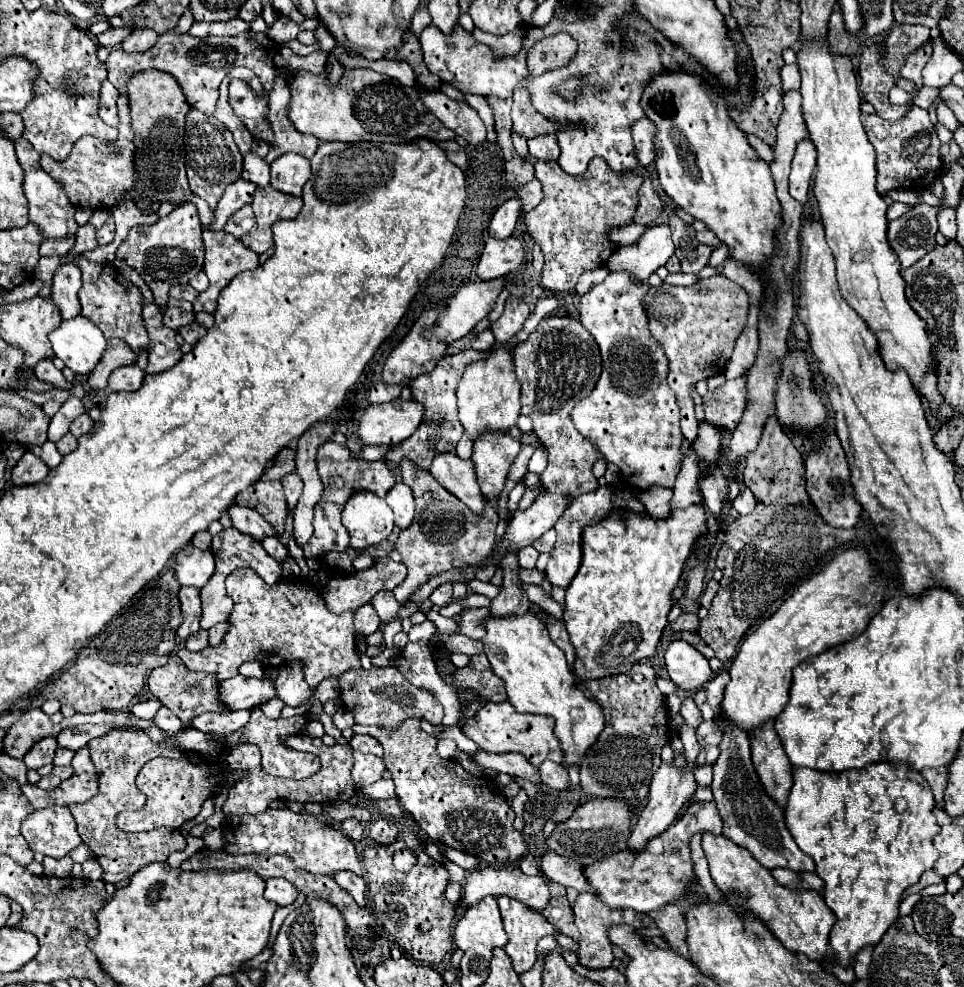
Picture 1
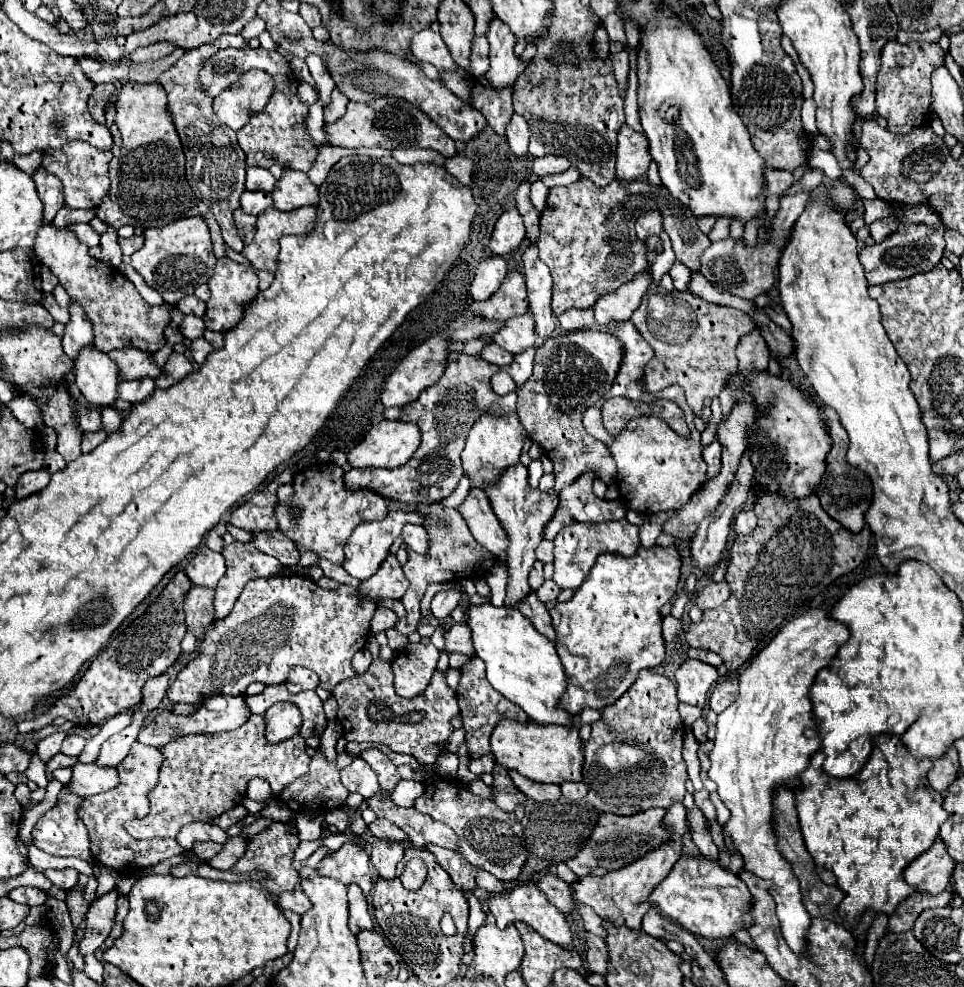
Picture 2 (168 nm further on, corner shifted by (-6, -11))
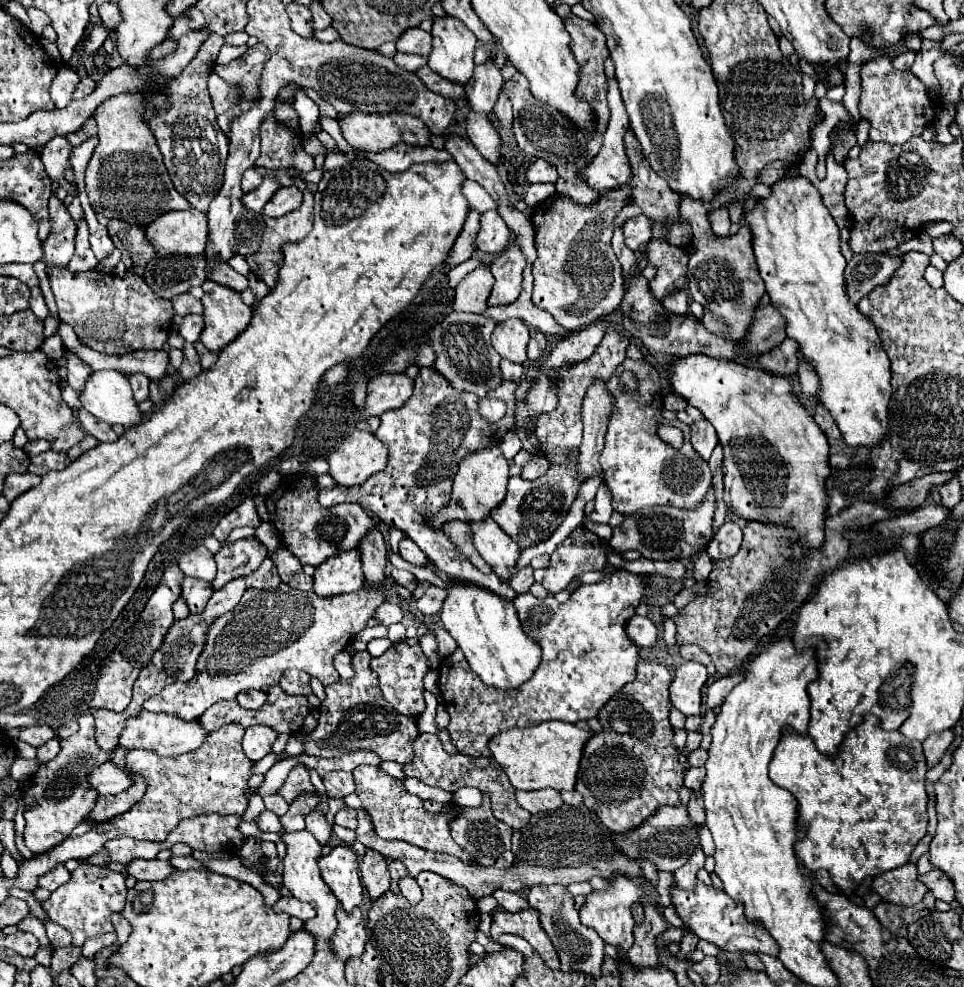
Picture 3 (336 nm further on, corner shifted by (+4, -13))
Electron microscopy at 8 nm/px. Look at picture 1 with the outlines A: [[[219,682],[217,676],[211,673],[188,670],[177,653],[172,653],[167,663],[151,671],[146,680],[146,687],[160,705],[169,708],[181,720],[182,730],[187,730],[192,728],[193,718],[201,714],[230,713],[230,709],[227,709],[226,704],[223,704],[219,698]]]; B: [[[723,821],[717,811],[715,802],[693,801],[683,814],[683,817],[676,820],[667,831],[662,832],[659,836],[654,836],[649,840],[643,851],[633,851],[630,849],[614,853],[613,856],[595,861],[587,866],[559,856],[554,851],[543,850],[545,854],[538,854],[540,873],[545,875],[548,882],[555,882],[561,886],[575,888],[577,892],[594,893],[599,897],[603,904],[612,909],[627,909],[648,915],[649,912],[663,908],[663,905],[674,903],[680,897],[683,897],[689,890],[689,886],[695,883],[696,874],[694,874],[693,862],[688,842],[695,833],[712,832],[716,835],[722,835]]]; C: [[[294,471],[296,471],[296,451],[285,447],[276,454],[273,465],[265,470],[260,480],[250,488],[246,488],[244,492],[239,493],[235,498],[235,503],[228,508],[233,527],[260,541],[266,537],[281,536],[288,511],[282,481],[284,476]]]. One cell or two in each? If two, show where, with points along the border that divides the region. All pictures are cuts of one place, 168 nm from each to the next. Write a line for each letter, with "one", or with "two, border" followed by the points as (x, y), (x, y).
A: one
B: two, border (582, 865), (581, 873), (593, 891)
C: two, border (235, 503), (247, 505), (254, 509), (271, 526), (276, 535)

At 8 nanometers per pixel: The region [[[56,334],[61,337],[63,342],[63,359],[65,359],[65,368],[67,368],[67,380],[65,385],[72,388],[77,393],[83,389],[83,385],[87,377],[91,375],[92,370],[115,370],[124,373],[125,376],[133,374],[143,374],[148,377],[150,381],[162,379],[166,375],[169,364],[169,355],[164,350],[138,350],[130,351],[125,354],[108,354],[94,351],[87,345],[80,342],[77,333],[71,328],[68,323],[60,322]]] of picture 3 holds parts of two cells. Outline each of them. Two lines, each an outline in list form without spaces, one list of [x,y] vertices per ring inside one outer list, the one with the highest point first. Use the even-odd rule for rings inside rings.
[[[60,322],[56,334],[61,337],[63,345],[82,358],[92,370],[115,370],[125,376],[143,374],[150,381],[162,379],[166,375],[169,355],[164,350],[138,350],[125,354],[101,353],[80,342],[75,330],[64,322]]]
[[[66,346],[63,347],[63,359],[65,359],[65,368],[67,368],[67,380],[65,385],[72,388],[72,390],[77,393],[83,389],[83,385],[87,377],[91,375],[91,366],[87,365],[82,358],[72,350],[68,349]]]

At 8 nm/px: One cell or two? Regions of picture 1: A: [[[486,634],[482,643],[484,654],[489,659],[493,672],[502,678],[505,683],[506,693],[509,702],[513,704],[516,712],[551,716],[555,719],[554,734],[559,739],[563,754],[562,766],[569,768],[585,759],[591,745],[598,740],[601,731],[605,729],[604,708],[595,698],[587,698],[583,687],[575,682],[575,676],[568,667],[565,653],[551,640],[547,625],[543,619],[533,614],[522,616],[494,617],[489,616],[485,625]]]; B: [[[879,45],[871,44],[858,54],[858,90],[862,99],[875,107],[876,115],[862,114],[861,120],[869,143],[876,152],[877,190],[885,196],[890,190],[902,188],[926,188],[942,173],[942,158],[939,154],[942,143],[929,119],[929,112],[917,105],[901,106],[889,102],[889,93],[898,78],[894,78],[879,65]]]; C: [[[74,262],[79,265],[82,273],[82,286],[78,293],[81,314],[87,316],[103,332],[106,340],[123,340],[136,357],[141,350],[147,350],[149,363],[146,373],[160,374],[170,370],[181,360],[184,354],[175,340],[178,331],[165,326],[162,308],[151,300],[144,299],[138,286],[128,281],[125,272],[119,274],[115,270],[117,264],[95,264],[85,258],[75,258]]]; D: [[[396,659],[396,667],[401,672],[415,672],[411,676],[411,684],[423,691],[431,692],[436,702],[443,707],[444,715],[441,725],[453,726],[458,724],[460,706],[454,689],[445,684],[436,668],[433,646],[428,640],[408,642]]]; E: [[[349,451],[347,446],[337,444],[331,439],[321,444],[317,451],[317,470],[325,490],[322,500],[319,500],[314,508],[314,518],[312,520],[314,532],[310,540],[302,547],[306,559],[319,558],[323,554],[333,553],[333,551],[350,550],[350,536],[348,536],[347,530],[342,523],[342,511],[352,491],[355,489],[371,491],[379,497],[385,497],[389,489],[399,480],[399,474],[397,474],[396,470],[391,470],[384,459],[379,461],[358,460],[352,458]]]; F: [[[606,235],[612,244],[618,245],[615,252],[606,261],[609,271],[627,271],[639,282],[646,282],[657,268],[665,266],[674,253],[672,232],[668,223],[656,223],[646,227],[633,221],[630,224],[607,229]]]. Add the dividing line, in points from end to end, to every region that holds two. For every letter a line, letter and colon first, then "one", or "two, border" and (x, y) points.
A: one
B: two, border (911, 104), (894, 121), (885, 120), (876, 115)
C: two, border (144, 299), (141, 302), (141, 316), (149, 339), (148, 351)
D: one
E: one
F: two, border (646, 227), (632, 243), (618, 247)

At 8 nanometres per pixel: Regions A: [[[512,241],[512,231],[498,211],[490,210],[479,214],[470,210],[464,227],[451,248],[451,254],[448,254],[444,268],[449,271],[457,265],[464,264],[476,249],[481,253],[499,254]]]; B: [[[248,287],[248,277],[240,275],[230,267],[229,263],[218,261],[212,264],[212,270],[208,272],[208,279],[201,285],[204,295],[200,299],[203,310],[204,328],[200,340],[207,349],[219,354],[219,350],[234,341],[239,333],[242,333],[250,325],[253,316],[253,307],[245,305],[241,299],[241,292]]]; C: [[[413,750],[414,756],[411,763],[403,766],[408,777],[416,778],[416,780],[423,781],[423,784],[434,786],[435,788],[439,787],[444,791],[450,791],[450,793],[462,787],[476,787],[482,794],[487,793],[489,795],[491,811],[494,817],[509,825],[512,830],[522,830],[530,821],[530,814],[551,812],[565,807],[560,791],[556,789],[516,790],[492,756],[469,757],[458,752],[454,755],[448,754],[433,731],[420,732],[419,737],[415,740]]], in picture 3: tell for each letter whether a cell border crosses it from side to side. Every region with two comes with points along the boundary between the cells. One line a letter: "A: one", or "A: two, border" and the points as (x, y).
A: two, border (480, 214), (479, 226), (475, 235), (476, 248)
B: two, border (208, 278), (233, 287), (240, 292)
C: two, border (515, 789), (514, 796), (516, 802), (529, 814)

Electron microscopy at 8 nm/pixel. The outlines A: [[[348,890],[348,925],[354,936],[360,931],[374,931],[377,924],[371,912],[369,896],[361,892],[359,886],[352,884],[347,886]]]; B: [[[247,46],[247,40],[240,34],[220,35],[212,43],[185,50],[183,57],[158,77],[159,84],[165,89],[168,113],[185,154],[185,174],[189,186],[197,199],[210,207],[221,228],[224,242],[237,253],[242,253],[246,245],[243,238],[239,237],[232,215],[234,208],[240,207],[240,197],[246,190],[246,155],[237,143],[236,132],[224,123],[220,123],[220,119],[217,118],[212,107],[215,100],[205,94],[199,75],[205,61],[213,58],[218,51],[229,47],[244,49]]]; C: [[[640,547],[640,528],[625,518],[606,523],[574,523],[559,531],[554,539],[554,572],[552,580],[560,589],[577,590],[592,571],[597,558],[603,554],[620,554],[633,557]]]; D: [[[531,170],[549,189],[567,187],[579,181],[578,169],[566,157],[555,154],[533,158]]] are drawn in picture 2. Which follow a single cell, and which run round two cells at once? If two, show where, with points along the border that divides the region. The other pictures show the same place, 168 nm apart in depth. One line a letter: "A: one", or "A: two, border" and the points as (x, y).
A: one
B: one
C: one
D: two, border (571, 164), (560, 173), (549, 173), (540, 178)

